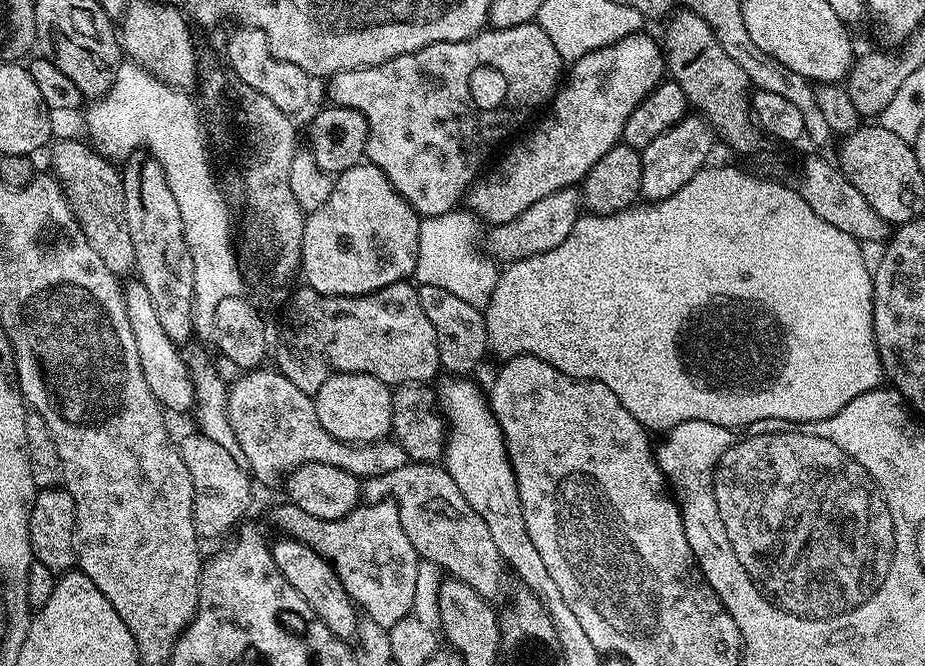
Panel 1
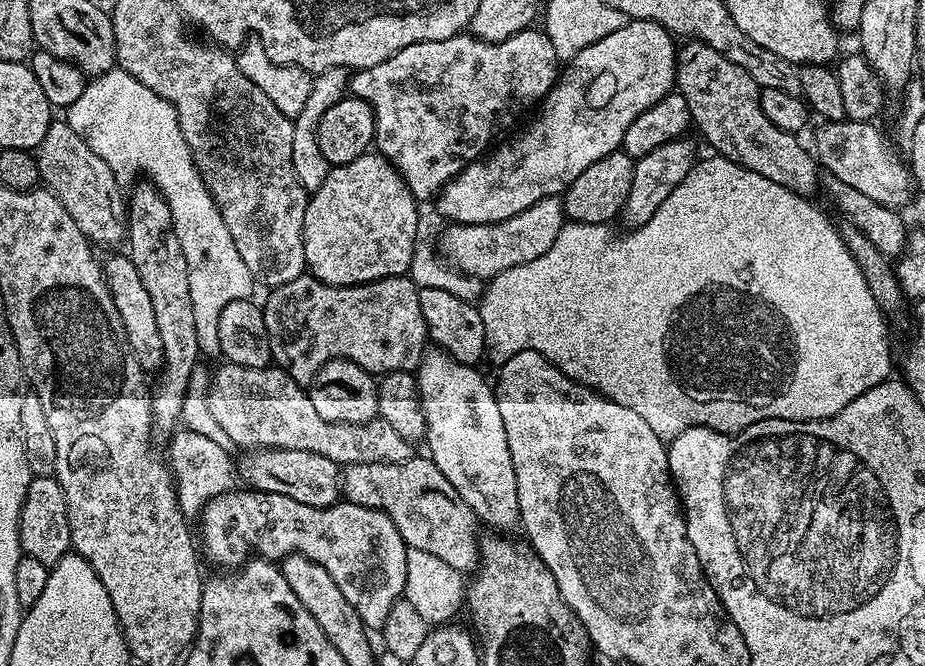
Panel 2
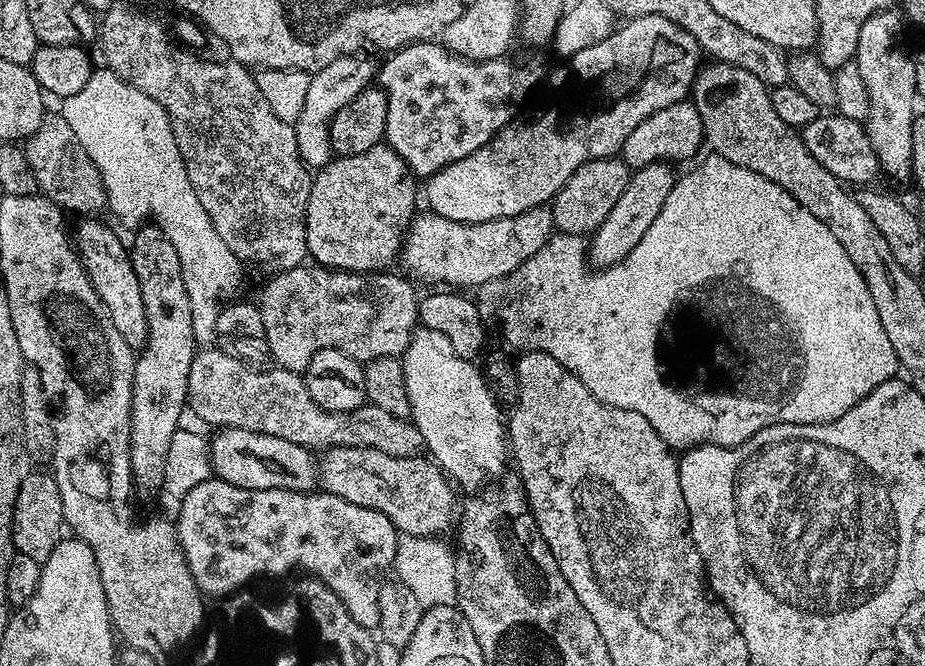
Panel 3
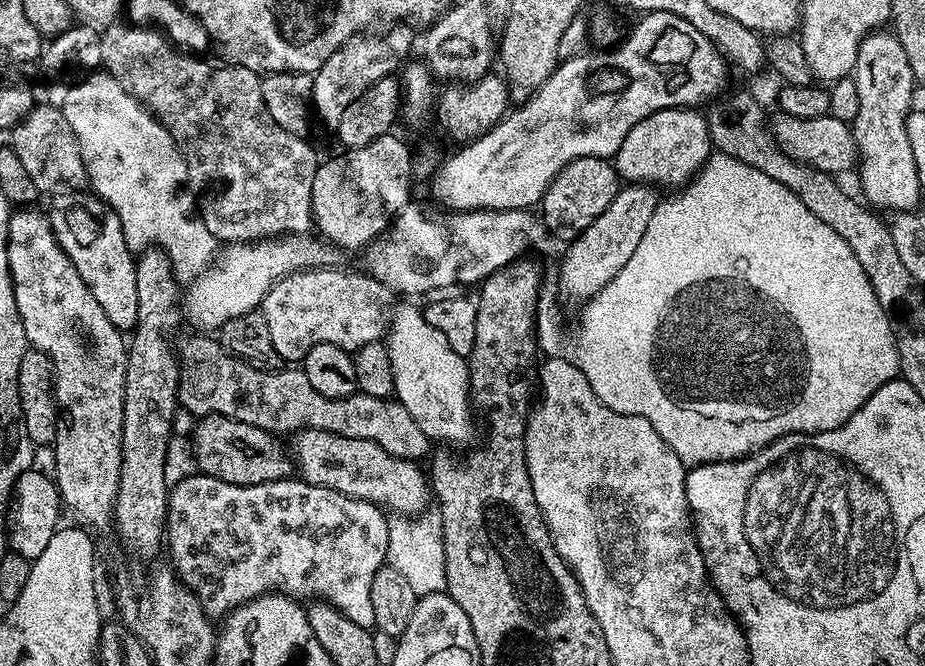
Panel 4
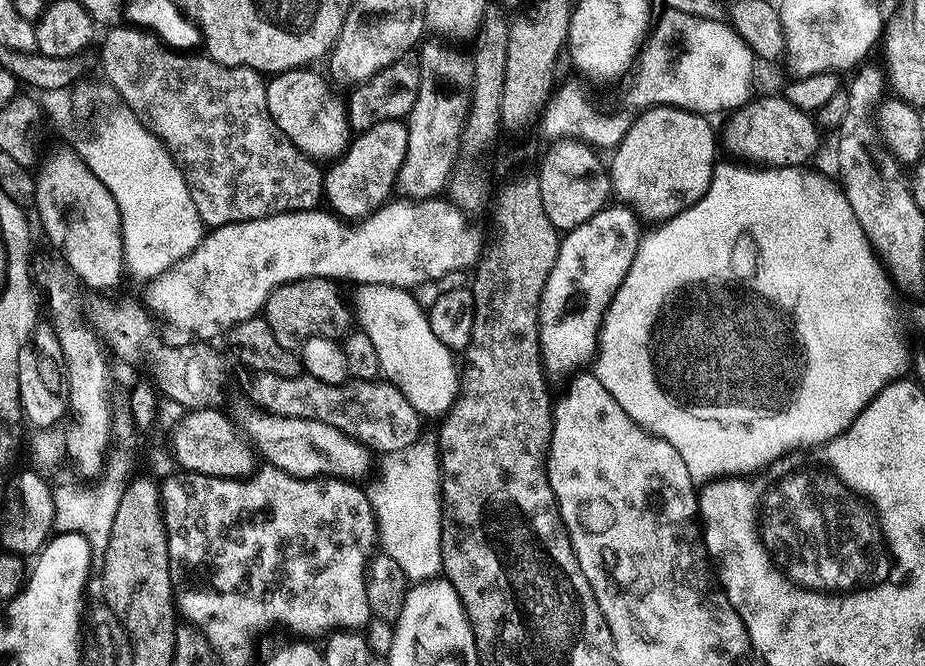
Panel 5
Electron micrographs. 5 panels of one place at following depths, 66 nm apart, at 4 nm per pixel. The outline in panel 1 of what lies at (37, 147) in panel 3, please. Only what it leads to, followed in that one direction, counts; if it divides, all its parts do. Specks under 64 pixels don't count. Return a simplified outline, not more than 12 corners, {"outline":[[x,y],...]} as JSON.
{"outline":[[85,141],[51,145],[86,242],[112,272],[136,266],[119,169]]}

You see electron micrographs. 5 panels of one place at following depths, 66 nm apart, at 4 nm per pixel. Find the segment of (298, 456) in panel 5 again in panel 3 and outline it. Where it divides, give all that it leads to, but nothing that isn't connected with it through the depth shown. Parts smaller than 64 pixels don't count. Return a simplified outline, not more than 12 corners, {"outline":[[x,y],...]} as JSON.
{"outline":[[323,449],[323,491],[397,533],[453,531],[457,493],[423,455]]}

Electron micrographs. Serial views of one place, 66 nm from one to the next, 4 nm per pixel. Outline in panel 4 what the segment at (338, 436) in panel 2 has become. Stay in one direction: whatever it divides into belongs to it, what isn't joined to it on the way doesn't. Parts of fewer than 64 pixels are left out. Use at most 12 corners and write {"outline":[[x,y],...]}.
{"outline":[[219,339],[179,345],[178,404],[273,434],[306,428],[423,461],[400,401],[326,398],[303,370],[265,370]]}

